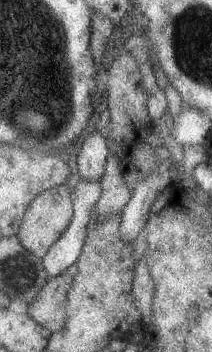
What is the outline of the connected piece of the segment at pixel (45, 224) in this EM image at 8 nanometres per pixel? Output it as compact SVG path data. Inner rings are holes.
M63 184L45 189L31 200L25 214L23 214L19 230L16 234L21 246L25 250L41 259L49 250L51 244L59 240L59 237L63 234L73 216L71 195L68 187Z

